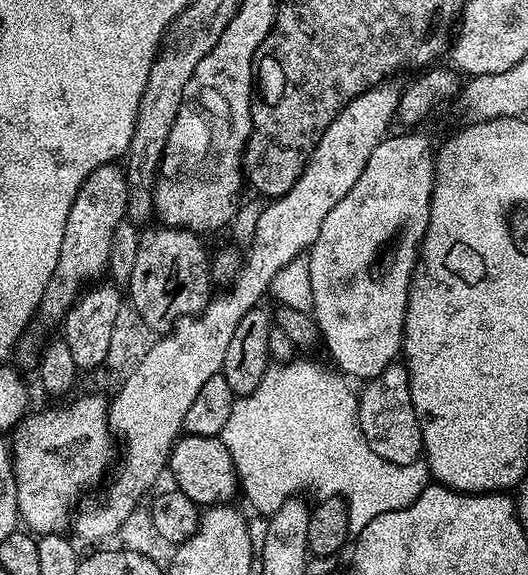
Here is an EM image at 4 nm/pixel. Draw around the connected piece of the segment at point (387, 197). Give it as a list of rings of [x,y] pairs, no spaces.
[[[404,131],[401,137],[389,135],[370,155],[370,163],[358,175],[354,187],[346,191],[342,203],[322,219],[316,242],[307,254],[312,288],[312,309],[320,328],[322,345],[332,356],[331,364],[345,378],[376,377],[401,356],[408,288],[416,270],[416,258],[430,219],[432,187],[436,184],[434,145],[420,131]]]

